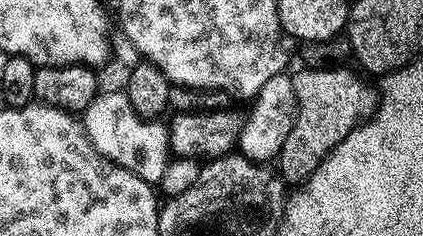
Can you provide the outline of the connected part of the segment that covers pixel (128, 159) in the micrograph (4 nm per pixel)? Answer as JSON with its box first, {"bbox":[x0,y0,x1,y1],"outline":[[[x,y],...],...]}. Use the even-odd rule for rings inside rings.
{"bbox":[83,90,171,185],"outline":[[[102,90],[87,105],[83,113],[83,126],[93,150],[115,165],[135,173],[150,185],[160,184],[164,171],[171,162],[171,135],[161,123],[146,117],[131,105],[128,94],[121,91]]]}

